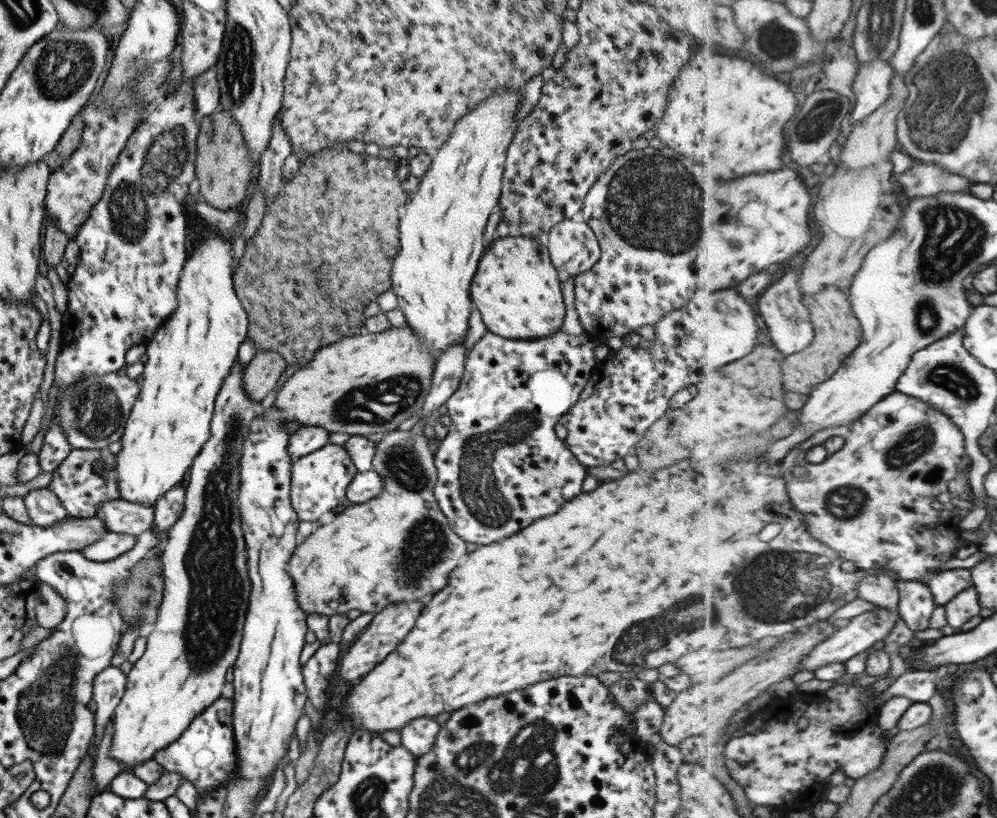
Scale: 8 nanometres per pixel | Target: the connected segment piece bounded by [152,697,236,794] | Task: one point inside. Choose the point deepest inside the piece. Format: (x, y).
(203, 753)

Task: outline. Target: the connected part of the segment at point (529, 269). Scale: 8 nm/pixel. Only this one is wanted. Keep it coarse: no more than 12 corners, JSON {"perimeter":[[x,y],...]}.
{"perimeter":[[494,237],[469,298],[491,334],[536,339],[565,306],[548,250]]}

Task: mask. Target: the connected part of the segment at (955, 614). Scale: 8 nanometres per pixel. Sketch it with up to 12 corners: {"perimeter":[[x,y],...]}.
{"perimeter":[[963,590],[946,604],[948,625],[958,630],[979,616],[979,592]]}

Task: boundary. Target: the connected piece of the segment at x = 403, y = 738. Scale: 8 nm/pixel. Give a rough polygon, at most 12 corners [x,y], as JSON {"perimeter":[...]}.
{"perimeter":[[429,716],[398,730],[400,744],[414,757],[432,750],[439,724]]}

